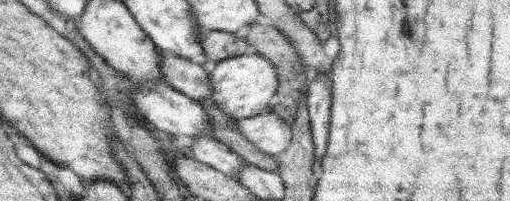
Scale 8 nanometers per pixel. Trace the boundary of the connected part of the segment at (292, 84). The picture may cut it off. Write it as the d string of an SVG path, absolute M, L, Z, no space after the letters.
M255 22L249 25L248 33L243 38L246 40L250 52L262 56L262 58L267 59L274 66L278 85L276 85L272 103L269 103L268 111L276 114L286 125L290 126L294 122L298 99L300 99L300 95L302 95L302 91L306 87L304 81L307 79L304 73L304 66L300 62L300 58L296 56L296 50L292 48L290 40L284 34L280 34L276 28L260 25Z

